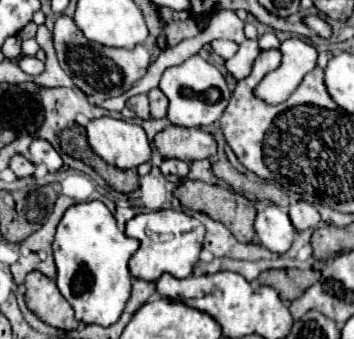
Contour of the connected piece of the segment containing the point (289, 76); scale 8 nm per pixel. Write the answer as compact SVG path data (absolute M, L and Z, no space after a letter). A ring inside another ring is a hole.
M297 37L283 41L279 51L283 53L281 67L275 73L269 73L257 87L259 95L273 105L285 101L303 77L317 67L317 51Z

